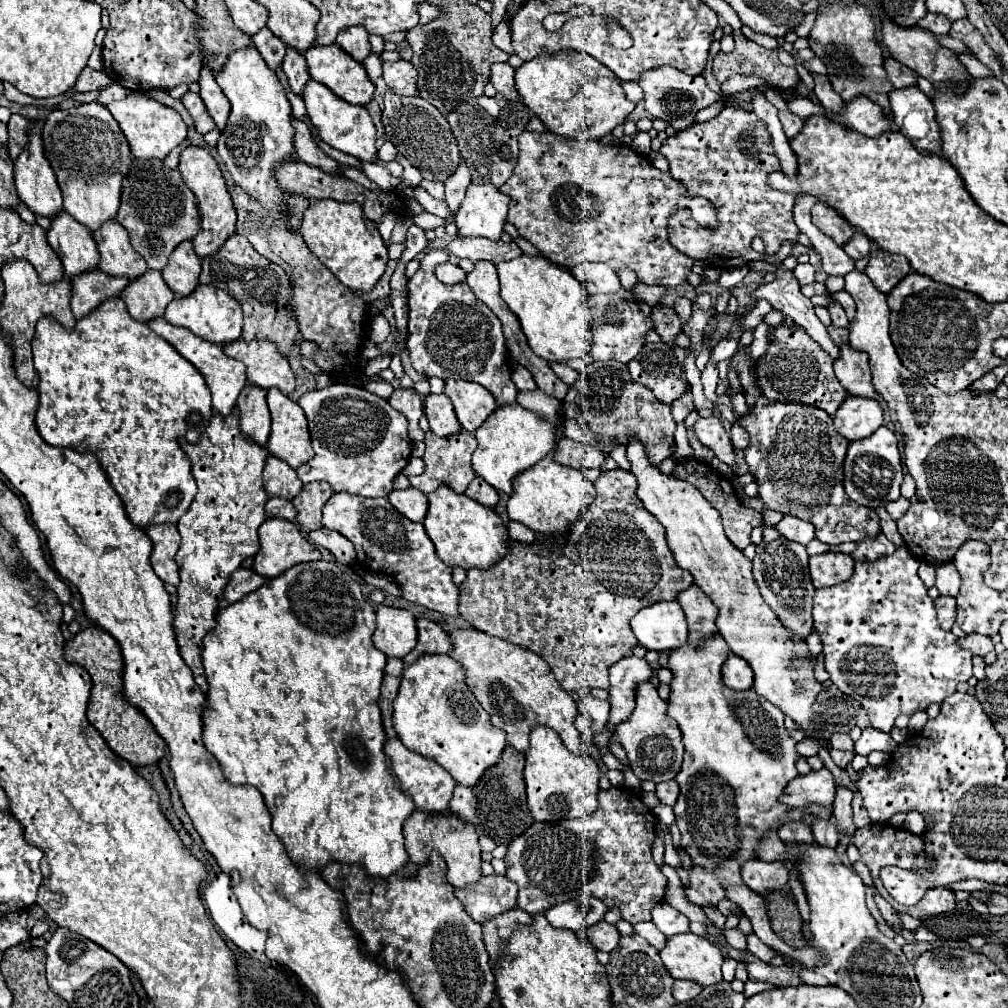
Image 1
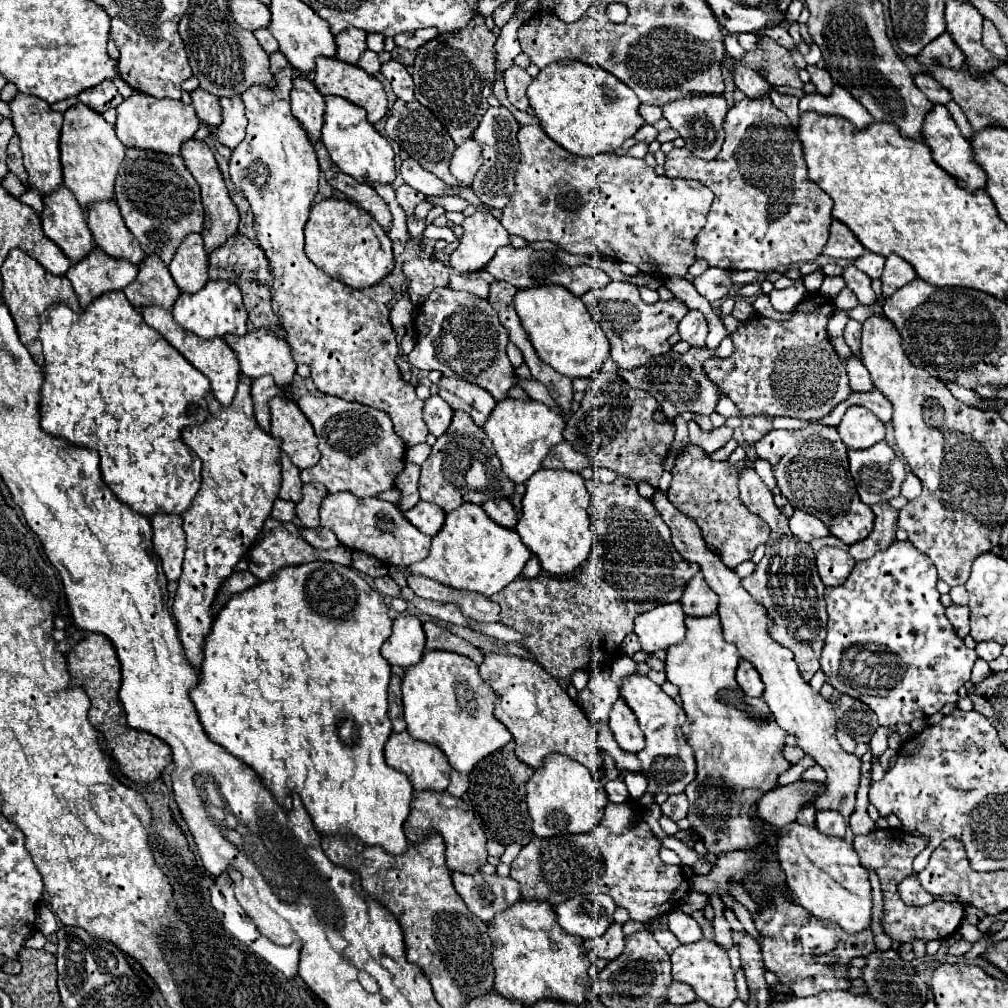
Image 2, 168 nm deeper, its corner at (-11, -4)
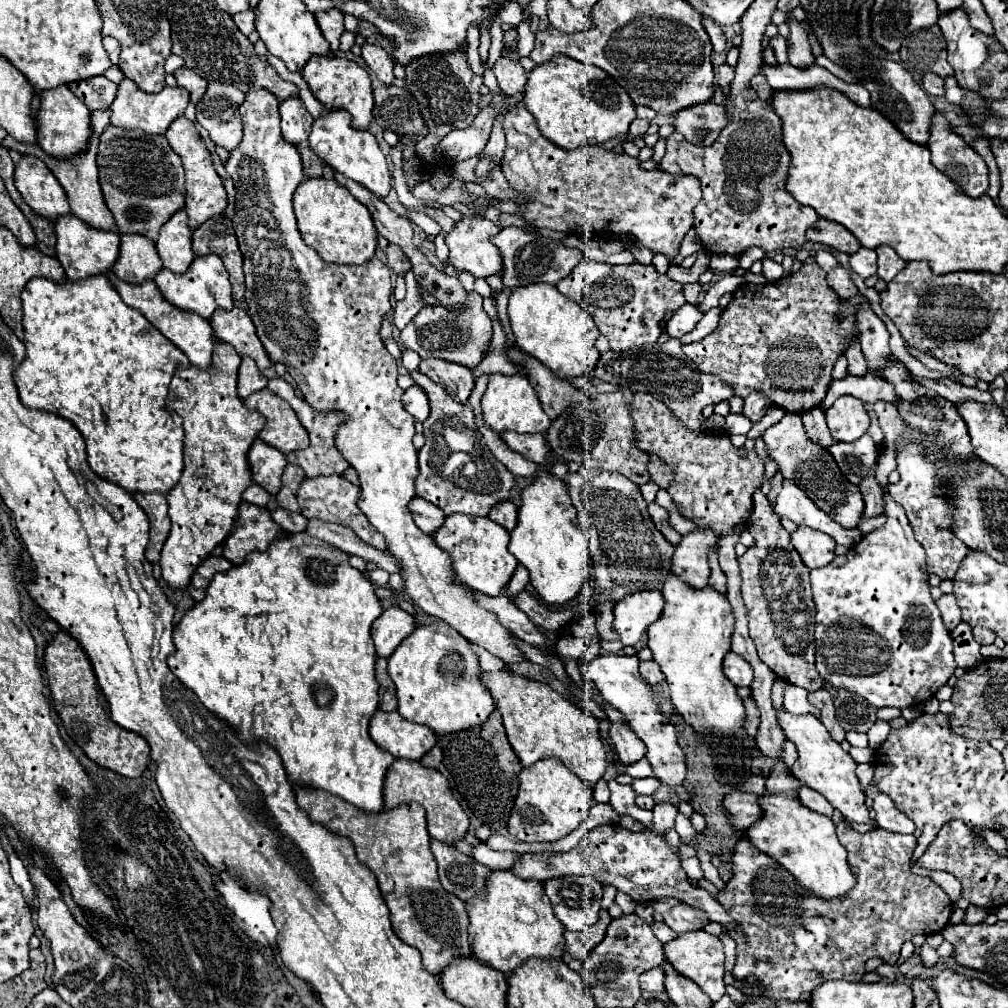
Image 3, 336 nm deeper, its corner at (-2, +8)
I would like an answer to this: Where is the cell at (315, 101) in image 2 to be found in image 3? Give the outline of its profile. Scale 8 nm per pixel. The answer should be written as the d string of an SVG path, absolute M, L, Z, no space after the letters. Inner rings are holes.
M289 98L283 104L279 104L279 114L281 114L281 136L287 142L299 146L309 138L313 118L299 98Z

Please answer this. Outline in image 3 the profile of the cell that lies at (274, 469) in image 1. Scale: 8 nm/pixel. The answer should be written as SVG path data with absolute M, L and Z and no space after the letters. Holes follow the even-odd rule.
M253 440L249 448L249 468L251 478L255 484L263 486L267 492L275 496L281 488L281 474L287 466L285 454L281 454L277 448L265 444L263 440Z

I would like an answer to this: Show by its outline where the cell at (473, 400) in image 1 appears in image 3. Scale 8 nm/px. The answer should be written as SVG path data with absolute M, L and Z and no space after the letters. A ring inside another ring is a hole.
M421 360L419 372L423 372L435 384L441 384L455 402L467 404L467 398L475 384L469 368L461 364L451 364L447 360Z

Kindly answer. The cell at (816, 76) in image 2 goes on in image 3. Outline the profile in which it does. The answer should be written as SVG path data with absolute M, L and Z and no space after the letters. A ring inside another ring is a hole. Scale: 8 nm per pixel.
M789 20L789 38L787 38L787 56L793 66L811 66L815 62L809 46L809 38L805 28L797 20Z

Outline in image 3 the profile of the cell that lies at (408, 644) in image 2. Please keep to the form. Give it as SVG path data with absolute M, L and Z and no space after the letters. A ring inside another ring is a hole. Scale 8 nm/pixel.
M399 606L387 608L371 628L377 656L389 658L393 650L415 630L415 618L401 610Z

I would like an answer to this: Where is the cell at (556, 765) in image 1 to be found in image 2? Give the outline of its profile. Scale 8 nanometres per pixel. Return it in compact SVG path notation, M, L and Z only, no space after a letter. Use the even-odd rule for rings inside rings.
M548 754L544 764L528 780L526 788L532 830L538 838L590 832L602 820L604 808L608 804L608 794L604 786L594 780L592 772L588 772L588 768L584 768L580 762L566 758L564 754Z

